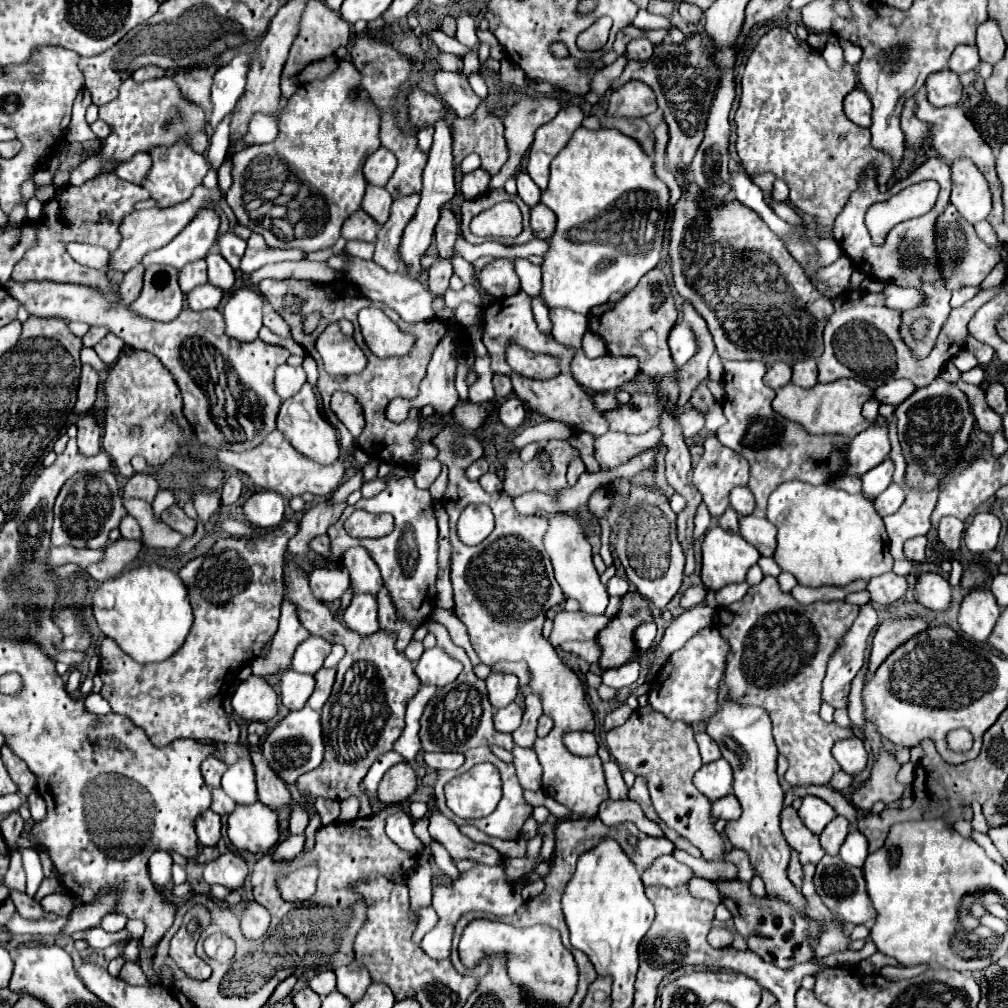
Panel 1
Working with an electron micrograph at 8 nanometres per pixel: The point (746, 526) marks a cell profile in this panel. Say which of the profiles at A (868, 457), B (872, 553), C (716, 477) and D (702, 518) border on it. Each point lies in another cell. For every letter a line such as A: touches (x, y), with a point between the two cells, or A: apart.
A: apart
B: touches (775, 529)
C: apart
D: apart

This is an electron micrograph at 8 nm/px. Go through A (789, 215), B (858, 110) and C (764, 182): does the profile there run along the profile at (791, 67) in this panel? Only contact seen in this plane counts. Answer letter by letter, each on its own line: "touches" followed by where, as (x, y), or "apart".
A: touches (797, 210)
B: touches (845, 114)
C: touches (765, 172)

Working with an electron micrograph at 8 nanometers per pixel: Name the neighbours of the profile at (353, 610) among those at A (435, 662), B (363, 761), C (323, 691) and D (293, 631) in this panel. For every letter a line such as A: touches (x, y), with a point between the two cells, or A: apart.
A: apart
B: touches (355, 632)
C: apart
D: apart

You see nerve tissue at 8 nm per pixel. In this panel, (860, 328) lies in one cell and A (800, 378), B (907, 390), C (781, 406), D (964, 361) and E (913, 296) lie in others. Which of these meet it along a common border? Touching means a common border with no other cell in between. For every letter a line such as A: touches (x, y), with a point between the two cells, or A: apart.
A: touches (817, 371)
B: touches (898, 378)
C: touches (849, 377)
D: touches (956, 353)
E: touches (888, 305)

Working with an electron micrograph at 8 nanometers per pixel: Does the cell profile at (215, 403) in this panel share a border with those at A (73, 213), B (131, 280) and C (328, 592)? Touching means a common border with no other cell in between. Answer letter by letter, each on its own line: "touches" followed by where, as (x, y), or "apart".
A: touches (65, 283)
B: touches (119, 304)
C: apart

